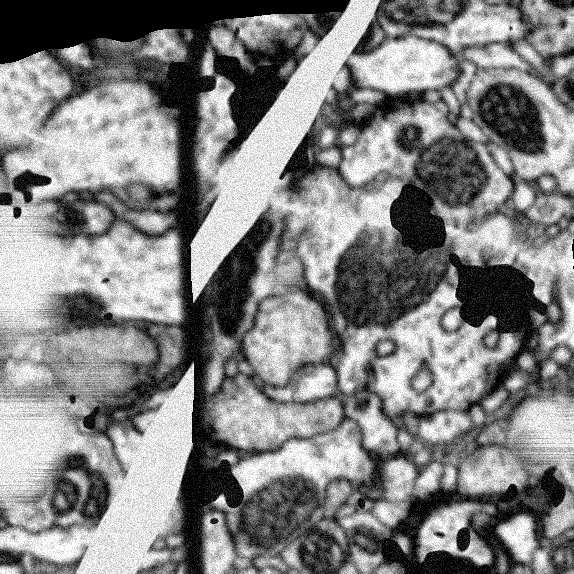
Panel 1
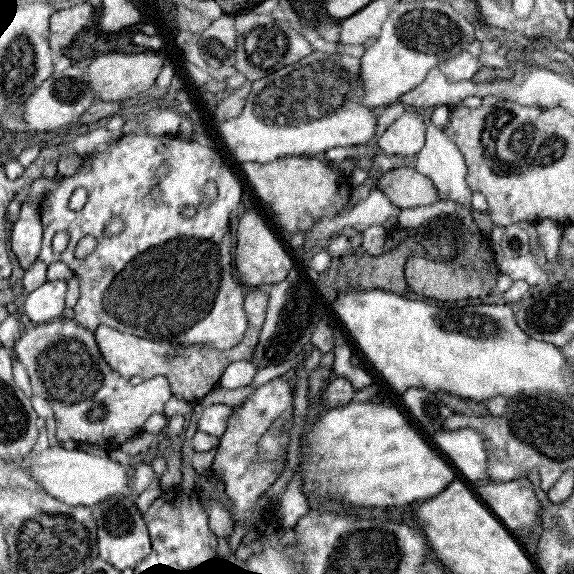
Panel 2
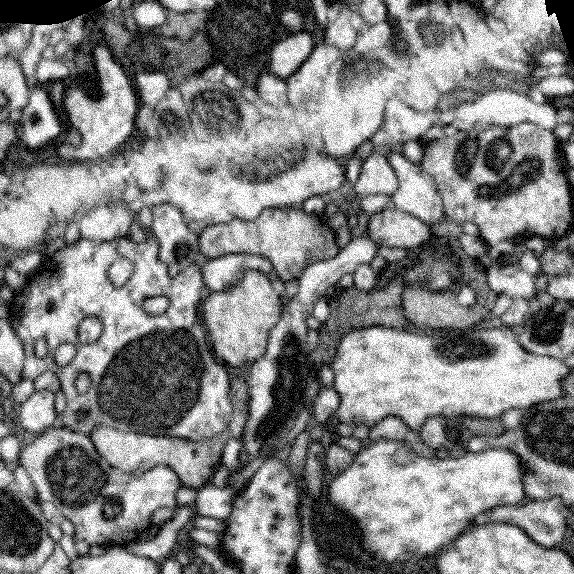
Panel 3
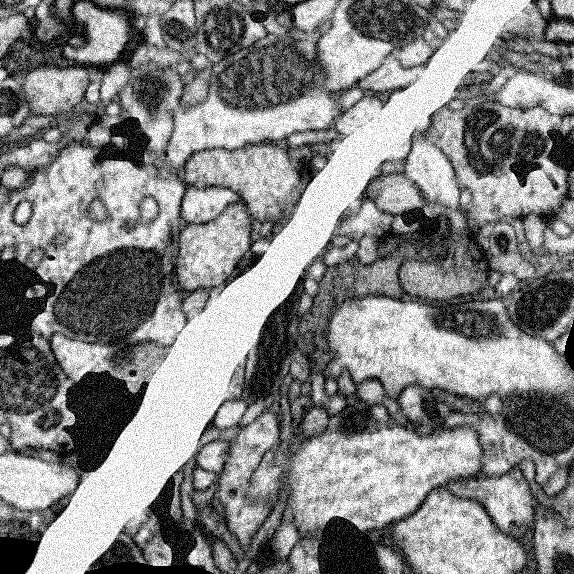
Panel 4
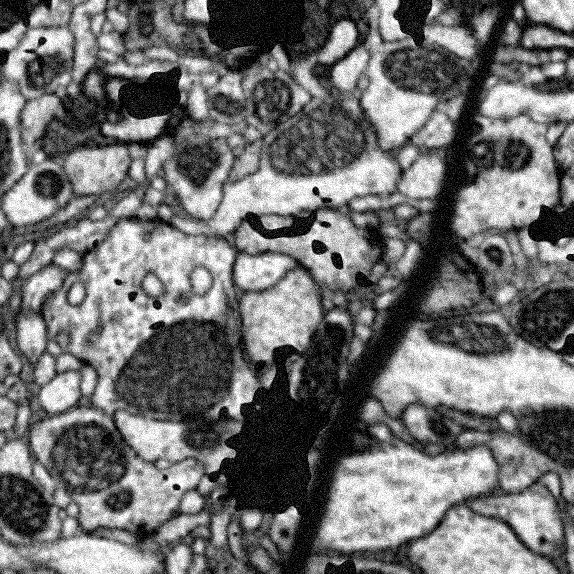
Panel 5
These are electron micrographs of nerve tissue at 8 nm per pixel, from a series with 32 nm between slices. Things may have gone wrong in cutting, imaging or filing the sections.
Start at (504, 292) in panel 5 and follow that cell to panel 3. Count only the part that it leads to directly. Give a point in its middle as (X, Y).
(515, 316)

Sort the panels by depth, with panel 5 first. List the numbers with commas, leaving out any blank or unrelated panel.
5, 4, 2, 1, 3

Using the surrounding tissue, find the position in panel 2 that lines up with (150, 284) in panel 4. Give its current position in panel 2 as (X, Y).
(208, 276)

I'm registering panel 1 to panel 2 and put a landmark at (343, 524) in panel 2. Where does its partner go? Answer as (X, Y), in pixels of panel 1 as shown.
(146, 56)

